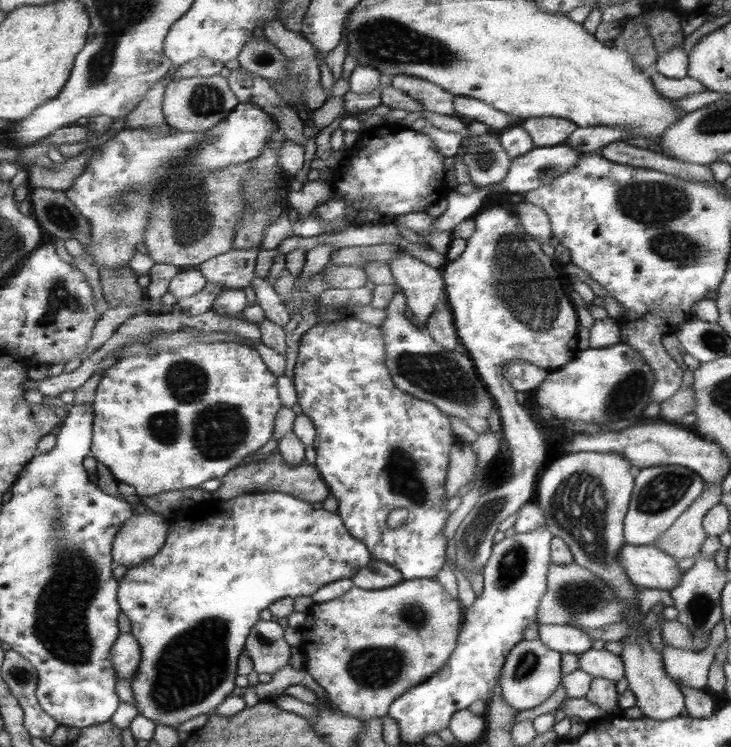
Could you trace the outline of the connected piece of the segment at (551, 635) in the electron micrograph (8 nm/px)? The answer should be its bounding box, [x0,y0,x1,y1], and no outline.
[539,624,591,655]

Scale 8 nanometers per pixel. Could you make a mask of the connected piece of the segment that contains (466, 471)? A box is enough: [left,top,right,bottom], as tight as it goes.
[446,443,477,496]

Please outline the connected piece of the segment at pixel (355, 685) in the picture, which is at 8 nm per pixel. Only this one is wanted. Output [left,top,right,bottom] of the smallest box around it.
[299,578,462,720]

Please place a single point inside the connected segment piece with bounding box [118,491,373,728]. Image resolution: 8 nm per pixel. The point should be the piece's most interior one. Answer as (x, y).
(192, 607)

